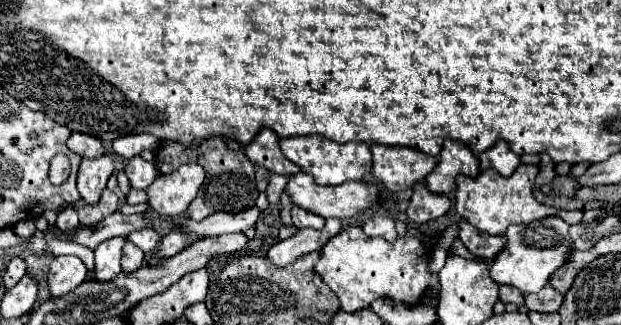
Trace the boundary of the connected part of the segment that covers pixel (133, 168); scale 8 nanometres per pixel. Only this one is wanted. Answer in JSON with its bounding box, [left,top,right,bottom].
[126,157,158,189]

